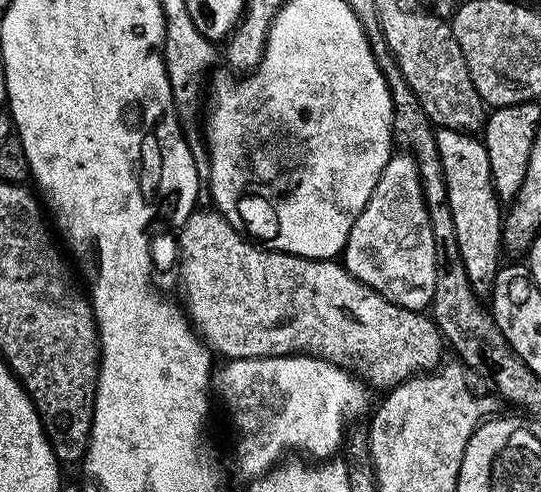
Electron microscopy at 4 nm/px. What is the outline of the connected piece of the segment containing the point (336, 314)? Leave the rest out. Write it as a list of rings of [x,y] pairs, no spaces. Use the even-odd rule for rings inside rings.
[[[197,208],[192,211],[184,225],[179,227],[180,234],[180,282],[184,285],[184,302],[189,322],[193,330],[204,340],[205,346],[221,359],[231,360],[233,358],[277,358],[287,354],[313,354],[315,358],[325,358],[327,362],[333,362],[335,366],[351,367],[359,377],[368,383],[369,387],[384,386],[391,388],[399,382],[412,378],[415,374],[436,369],[441,365],[445,357],[446,341],[427,313],[402,308],[390,300],[382,297],[377,290],[362,284],[356,279],[345,266],[336,260],[325,260],[322,258],[299,258],[293,254],[284,254],[281,250],[267,249],[241,234],[239,230],[226,221],[215,208]]]

